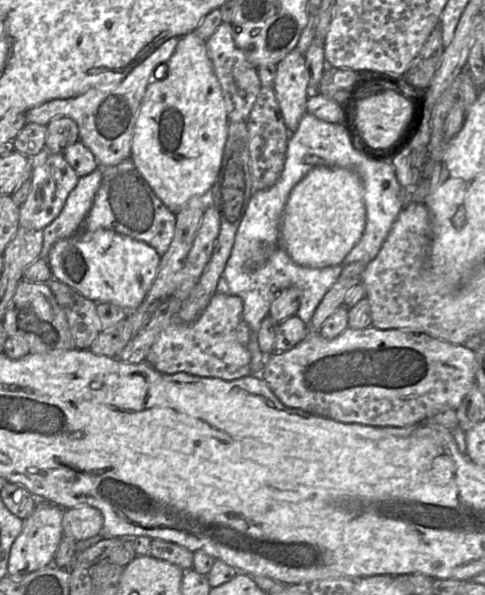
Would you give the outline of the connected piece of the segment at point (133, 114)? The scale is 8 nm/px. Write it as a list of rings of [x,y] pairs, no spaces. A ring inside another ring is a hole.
[[[171,37],[166,40],[120,83],[92,87],[76,97],[54,99],[33,107],[26,112],[27,123],[48,125],[55,118],[69,117],[78,125],[79,140],[92,152],[100,166],[121,163],[131,157],[134,126],[152,72],[159,64],[170,59],[179,39]]]

